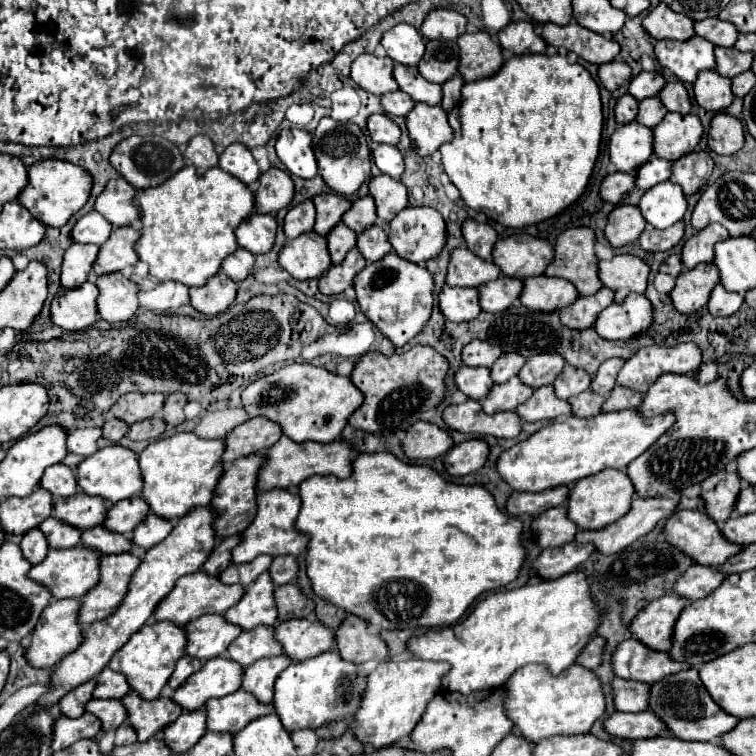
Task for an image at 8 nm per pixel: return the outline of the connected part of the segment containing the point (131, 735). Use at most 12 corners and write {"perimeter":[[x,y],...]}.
{"perimeter":[[129,722],[117,728],[115,746],[137,742],[137,732]]}

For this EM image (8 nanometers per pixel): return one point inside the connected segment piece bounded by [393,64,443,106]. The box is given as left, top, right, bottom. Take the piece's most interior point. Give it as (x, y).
(410, 81)

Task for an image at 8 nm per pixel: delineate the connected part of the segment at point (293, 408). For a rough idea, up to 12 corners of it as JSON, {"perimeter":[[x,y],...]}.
{"perimeter":[[291,364],[251,382],[243,408],[295,442],[333,442],[363,394]]}

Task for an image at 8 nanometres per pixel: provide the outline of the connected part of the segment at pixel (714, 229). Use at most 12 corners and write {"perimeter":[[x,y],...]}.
{"perimeter":[[721,224],[691,236],[681,252],[683,268],[713,262],[713,246],[729,238]]}

